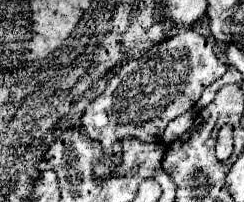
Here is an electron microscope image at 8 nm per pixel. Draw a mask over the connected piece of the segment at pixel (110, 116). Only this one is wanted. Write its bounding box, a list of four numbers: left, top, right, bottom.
[81,29,227,179]

